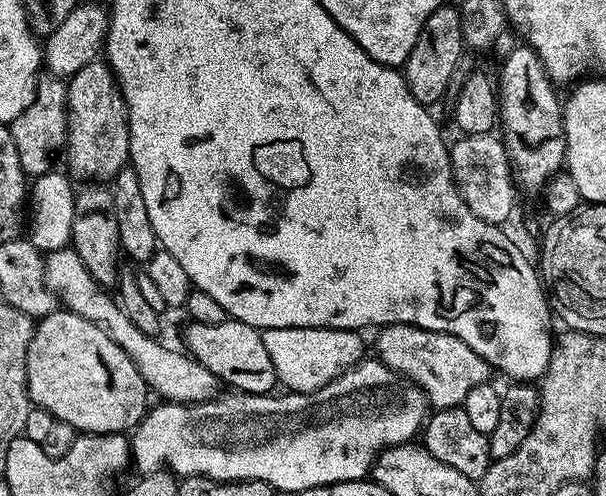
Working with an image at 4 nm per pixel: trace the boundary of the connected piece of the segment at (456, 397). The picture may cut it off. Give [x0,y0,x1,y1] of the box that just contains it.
[375,323,490,408]

